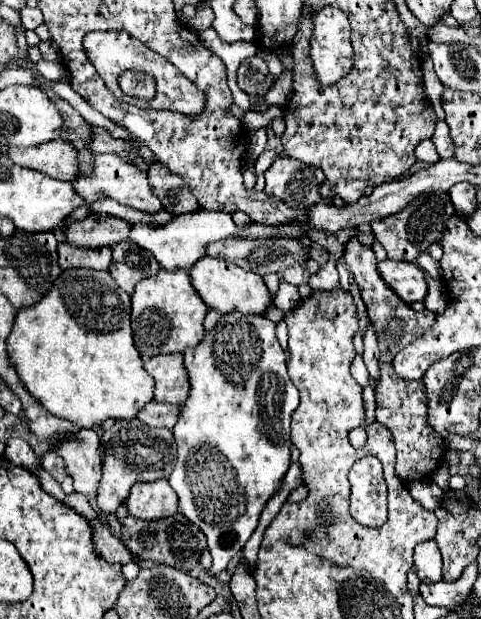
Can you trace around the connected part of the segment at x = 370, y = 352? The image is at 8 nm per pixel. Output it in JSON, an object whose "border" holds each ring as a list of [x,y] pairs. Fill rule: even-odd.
{"border":[[[369,323],[367,327],[367,333],[363,337],[365,341],[365,353],[363,353],[363,361],[367,365],[367,371],[371,375],[373,381],[379,379],[379,347],[377,347],[377,337],[373,333],[373,325]]]}

